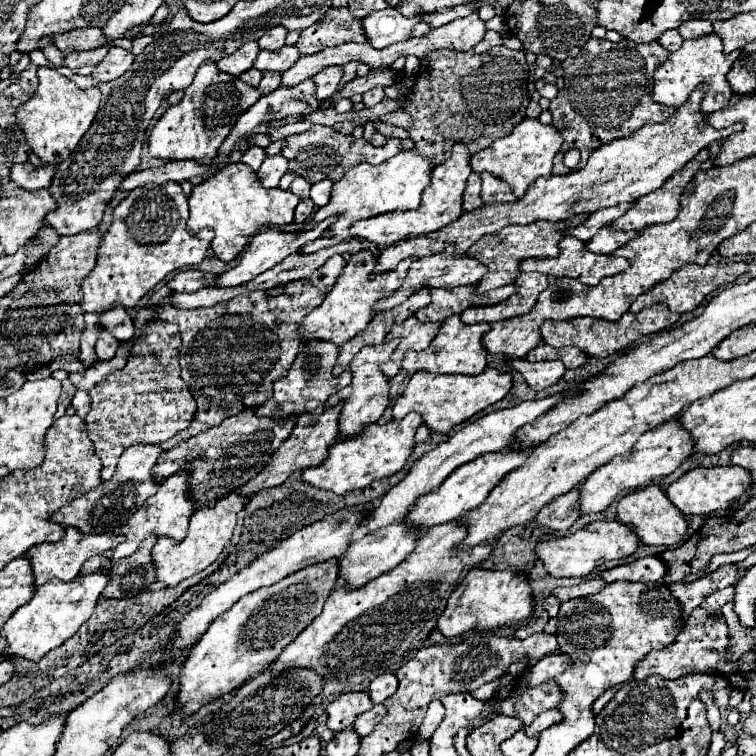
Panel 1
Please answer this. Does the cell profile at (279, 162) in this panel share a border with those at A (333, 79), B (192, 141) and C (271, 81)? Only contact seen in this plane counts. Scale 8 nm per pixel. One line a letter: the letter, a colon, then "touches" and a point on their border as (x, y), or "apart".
A: apart
B: apart
C: apart

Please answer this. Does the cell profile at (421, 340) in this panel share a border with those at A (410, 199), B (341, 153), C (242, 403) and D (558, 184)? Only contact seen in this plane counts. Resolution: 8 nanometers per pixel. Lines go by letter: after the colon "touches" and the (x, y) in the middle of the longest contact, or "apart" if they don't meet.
A: apart
B: apart
C: apart
D: apart

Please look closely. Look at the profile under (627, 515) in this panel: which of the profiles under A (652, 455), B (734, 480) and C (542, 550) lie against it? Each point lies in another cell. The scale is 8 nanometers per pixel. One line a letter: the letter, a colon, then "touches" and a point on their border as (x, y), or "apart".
A: touches (635, 488)
B: touches (674, 505)
C: touches (629, 528)

